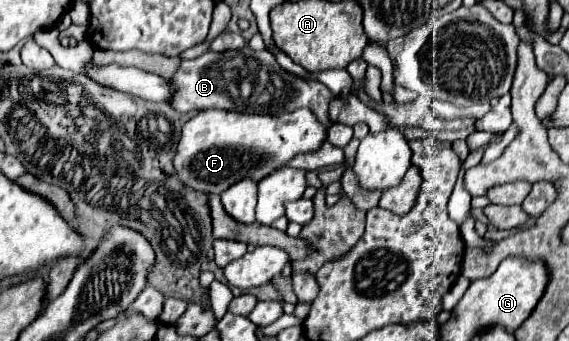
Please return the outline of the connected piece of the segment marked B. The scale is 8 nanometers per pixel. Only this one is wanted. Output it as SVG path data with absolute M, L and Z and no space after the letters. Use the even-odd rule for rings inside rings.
M249 46L229 52L205 52L193 60L181 60L177 72L169 78L169 84L175 86L169 106L185 114L191 110L221 108L221 110L239 110L247 114L283 114L295 108L309 108L315 112L321 124L331 126L327 118L327 108L333 94L321 82L309 82L295 78L293 74L281 70L275 56L267 50L255 52ZM229 82L235 82L233 90L239 90L239 100L235 102L229 94Z

